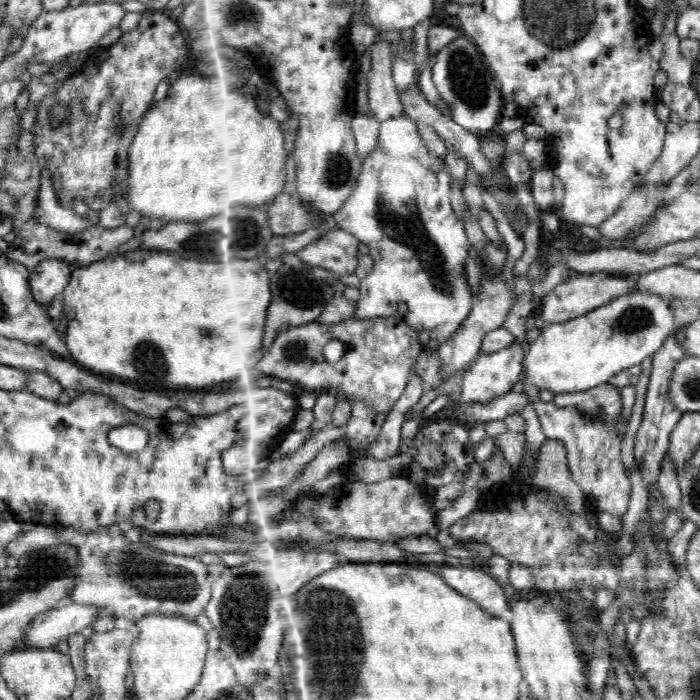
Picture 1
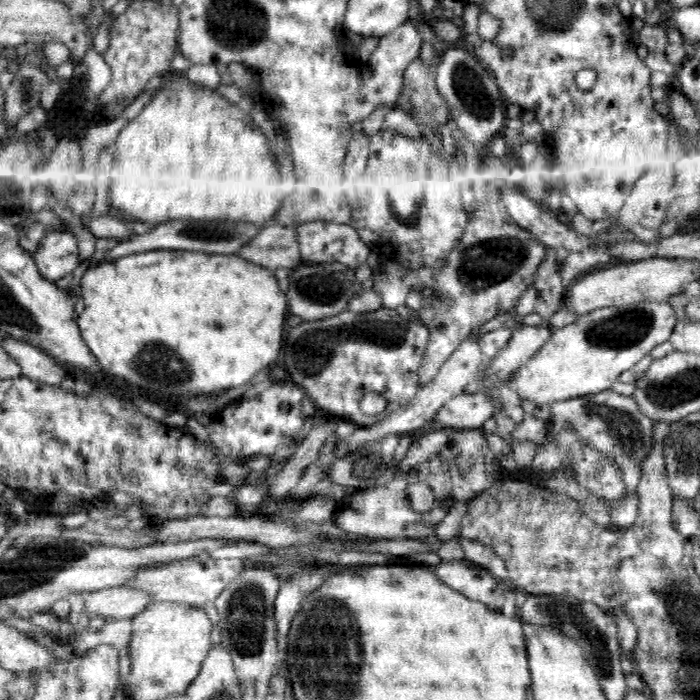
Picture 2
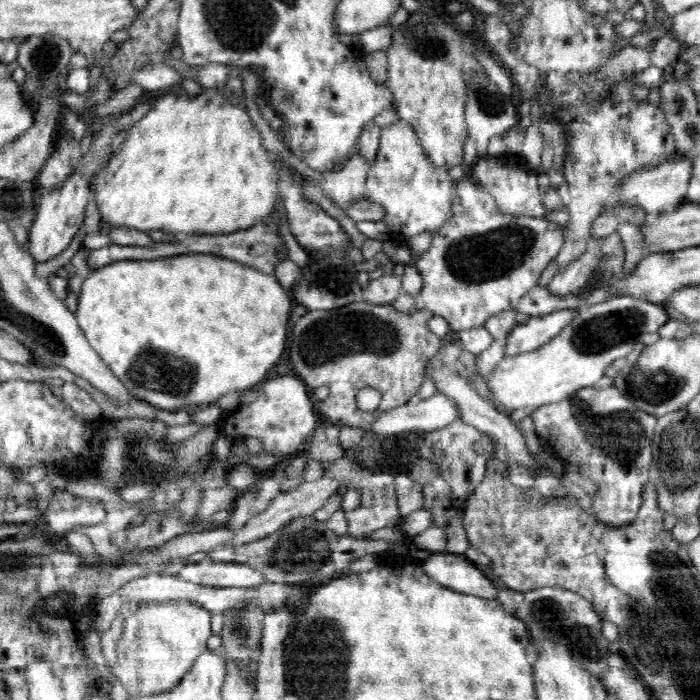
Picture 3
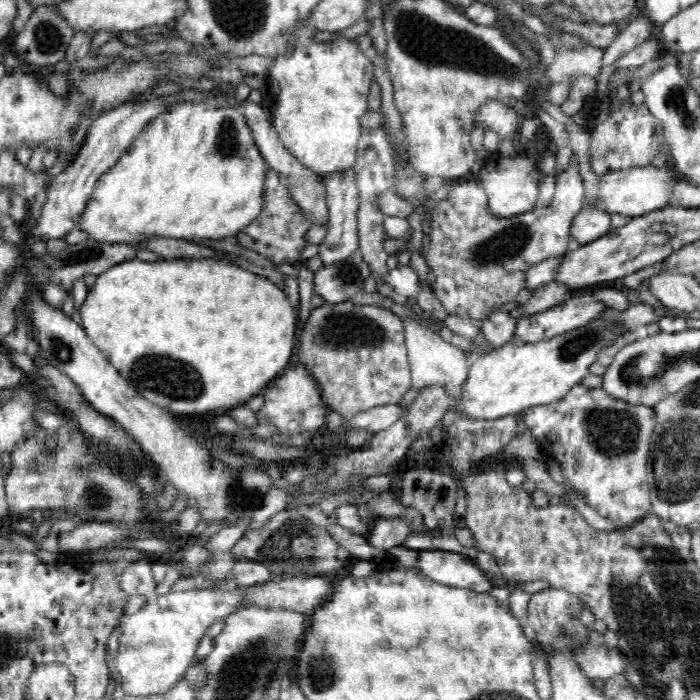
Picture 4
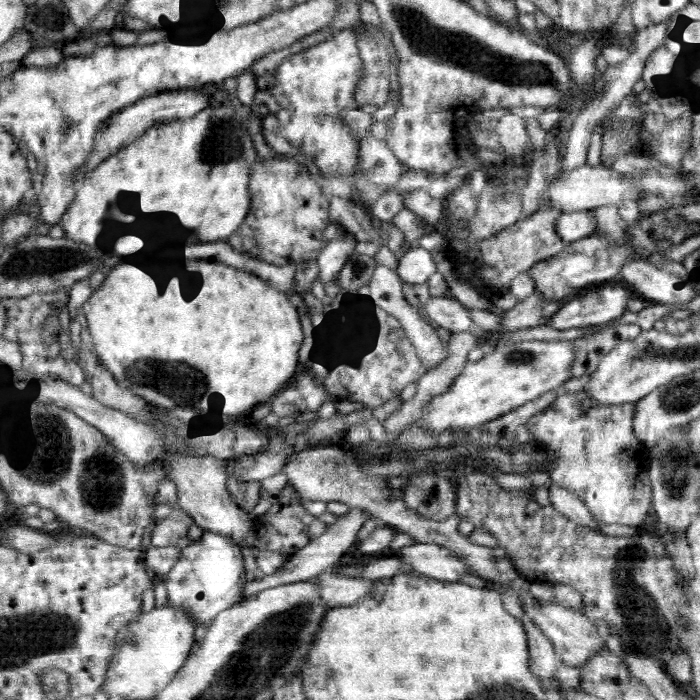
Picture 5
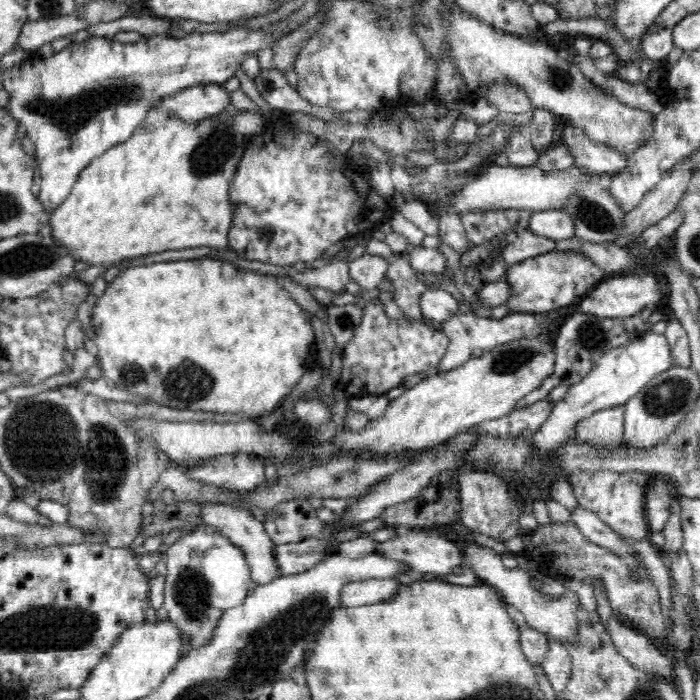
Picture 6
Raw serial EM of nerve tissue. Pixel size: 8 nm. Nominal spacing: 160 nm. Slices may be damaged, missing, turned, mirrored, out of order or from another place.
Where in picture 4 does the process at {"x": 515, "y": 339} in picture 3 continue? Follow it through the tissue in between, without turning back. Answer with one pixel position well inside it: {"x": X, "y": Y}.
{"x": 535, "y": 328}

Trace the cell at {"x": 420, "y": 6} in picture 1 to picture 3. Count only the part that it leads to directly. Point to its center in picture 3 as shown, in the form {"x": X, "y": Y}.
{"x": 370, "y": 2}

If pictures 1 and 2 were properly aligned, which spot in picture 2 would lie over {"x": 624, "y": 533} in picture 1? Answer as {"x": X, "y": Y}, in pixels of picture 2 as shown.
{"x": 630, "y": 538}

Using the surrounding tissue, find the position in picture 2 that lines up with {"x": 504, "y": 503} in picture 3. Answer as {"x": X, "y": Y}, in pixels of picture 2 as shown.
{"x": 509, "y": 503}

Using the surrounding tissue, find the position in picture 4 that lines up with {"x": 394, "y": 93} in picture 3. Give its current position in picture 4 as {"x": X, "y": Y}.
{"x": 394, "y": 93}

